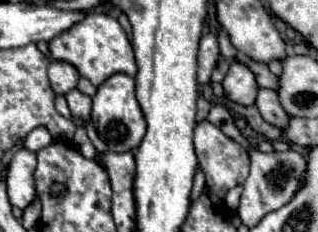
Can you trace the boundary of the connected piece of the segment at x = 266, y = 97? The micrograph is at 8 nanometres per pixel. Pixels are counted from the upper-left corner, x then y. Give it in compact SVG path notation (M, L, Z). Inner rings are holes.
M260 89L258 97L256 97L256 107L258 107L260 115L264 117L264 121L268 121L270 125L280 127L282 131L288 127L290 115L280 105L276 91L272 91L272 89Z

